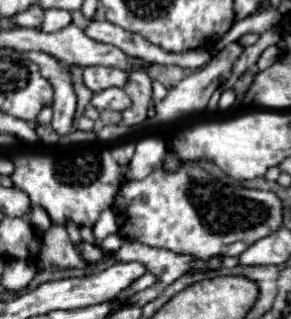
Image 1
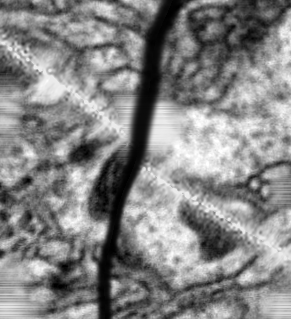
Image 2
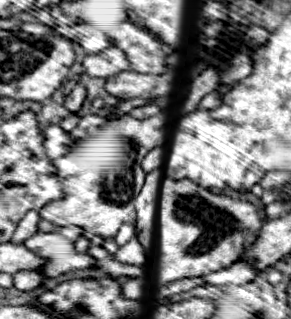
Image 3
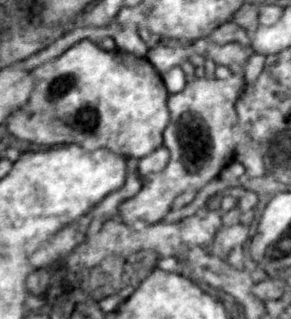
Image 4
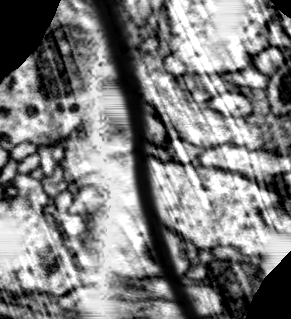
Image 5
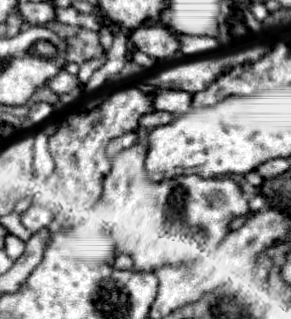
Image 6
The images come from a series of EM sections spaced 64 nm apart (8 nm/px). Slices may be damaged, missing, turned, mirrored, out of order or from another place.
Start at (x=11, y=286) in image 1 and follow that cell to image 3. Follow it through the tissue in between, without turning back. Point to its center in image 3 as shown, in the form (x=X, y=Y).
(x=23, y=281)

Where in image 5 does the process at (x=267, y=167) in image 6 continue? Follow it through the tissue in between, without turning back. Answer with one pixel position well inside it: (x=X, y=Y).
(x=229, y=255)

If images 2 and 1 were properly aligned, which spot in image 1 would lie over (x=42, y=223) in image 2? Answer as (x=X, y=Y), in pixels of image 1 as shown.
(x=6, y=178)

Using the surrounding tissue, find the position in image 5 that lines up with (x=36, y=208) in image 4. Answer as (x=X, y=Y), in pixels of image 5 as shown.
(x=229, y=201)

